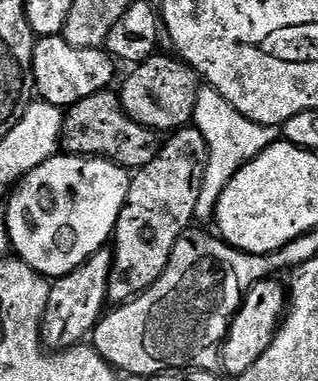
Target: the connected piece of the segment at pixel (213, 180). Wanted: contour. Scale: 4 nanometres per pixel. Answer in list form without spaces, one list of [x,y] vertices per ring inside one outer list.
[[[209,86],[201,87],[198,91],[192,124],[200,130],[206,142],[205,172],[194,215],[197,221],[206,219],[209,221],[218,207],[220,194],[226,189],[228,182],[247,162],[254,160],[269,145],[277,143],[280,132],[278,128],[252,122],[232,107],[223,95]]]

